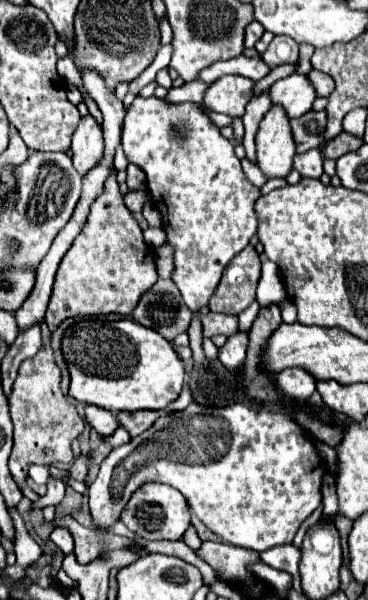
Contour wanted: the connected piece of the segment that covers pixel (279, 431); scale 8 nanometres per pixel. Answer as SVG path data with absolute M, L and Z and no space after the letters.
M190 404L184 412L164 412L150 430L110 452L100 466L98 478L88 488L90 516L96 530L108 532L110 526L120 520L132 492L142 484L170 484L184 494L192 512L214 534L232 546L264 552L278 544L290 544L300 524L320 506L324 472L324 460L318 456L312 438L292 418L276 412L252 410L246 404L232 404L226 408Z

